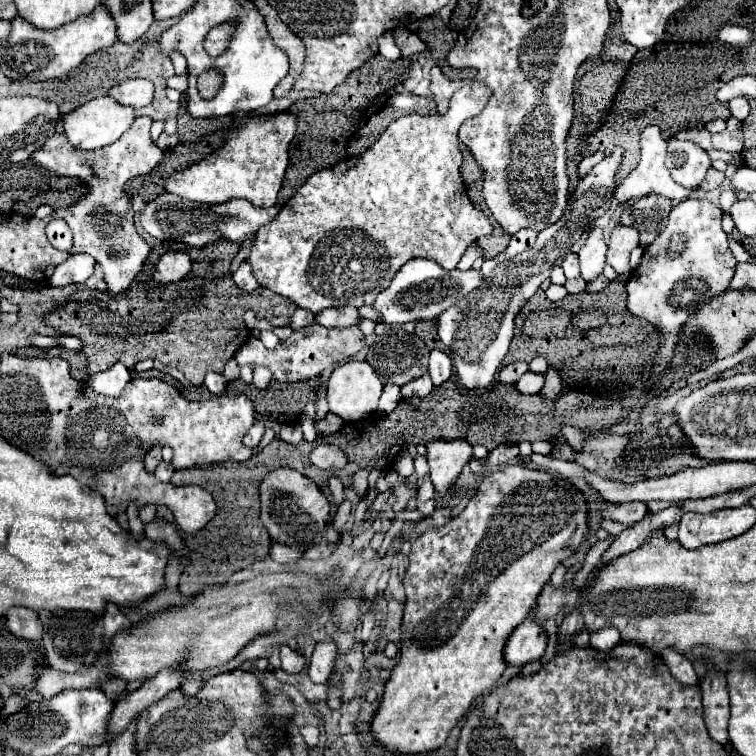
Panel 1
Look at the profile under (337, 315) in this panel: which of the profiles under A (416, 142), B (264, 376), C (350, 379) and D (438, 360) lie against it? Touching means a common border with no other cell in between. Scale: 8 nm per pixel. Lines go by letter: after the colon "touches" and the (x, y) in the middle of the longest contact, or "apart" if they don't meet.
A: touches (338, 306)
B: apart
C: apart
D: apart

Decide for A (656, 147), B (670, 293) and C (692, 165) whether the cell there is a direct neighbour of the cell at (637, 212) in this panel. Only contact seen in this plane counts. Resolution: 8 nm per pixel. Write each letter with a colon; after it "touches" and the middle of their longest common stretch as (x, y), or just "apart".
A: touches (647, 194)
B: touches (662, 229)
C: apart

